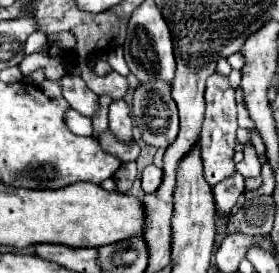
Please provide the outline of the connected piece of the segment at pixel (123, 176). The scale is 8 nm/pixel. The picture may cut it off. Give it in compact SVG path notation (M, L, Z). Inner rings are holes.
M128 162L128 164L122 164L118 168L118 174L114 174L114 182L116 182L116 190L118 192L128 192L132 182L136 178L136 162Z

